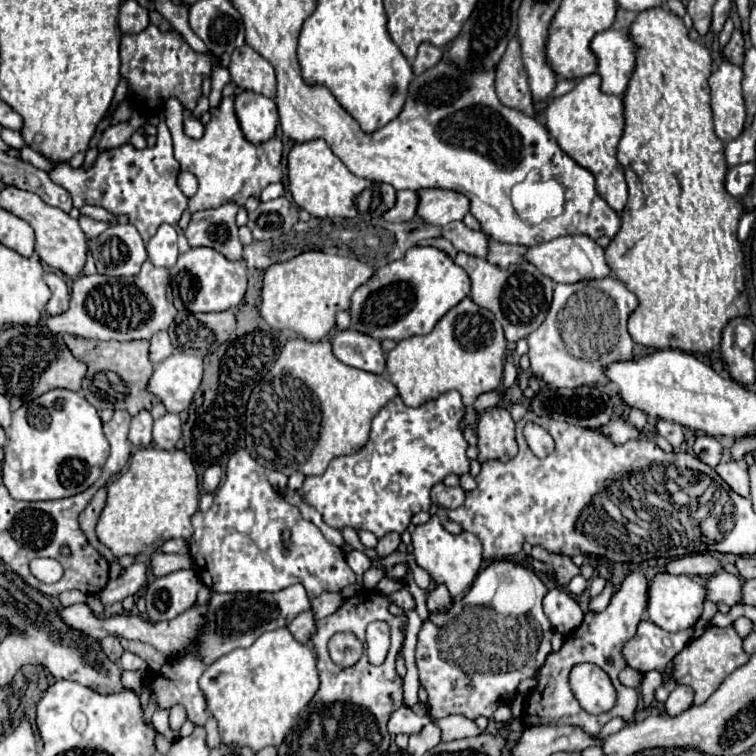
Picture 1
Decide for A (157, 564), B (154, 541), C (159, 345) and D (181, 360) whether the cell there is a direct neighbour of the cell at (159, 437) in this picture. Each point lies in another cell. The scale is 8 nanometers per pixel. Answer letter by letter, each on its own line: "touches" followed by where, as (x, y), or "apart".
A: apart
B: touches (164, 448)
C: apart
D: touches (175, 413)

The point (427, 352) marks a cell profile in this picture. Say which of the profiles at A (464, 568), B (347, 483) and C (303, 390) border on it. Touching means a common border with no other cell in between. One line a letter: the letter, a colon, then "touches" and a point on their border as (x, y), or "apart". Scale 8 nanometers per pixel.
A: apart
B: touches (436, 399)
C: touches (392, 383)

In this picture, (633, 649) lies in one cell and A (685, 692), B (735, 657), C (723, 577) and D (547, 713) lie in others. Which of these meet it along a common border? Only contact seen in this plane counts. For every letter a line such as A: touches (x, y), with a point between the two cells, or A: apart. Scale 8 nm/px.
A: apart
B: touches (682, 649)
C: apart
D: touches (628, 641)

